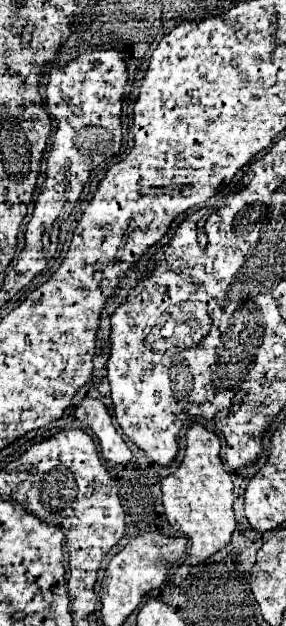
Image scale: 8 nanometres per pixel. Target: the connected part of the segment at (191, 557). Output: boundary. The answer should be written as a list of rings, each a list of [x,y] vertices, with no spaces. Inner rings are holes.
[[[192,422],[192,426],[186,432],[184,460],[180,462],[180,466],[170,476],[166,476],[162,480],[162,494],[164,494],[162,504],[164,504],[166,518],[168,518],[170,526],[176,532],[186,534],[186,538],[190,542],[188,558],[186,558],[188,564],[204,562],[208,556],[222,550],[230,542],[232,532],[236,528],[236,520],[234,520],[234,512],[232,512],[232,480],[230,480],[230,474],[224,470],[224,464],[220,460],[220,440],[212,430],[204,428],[198,422]]]

